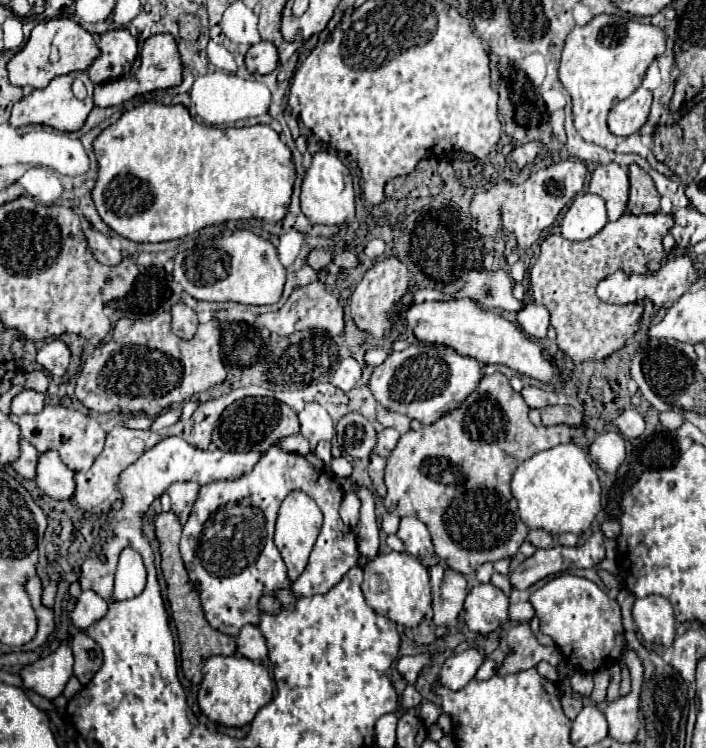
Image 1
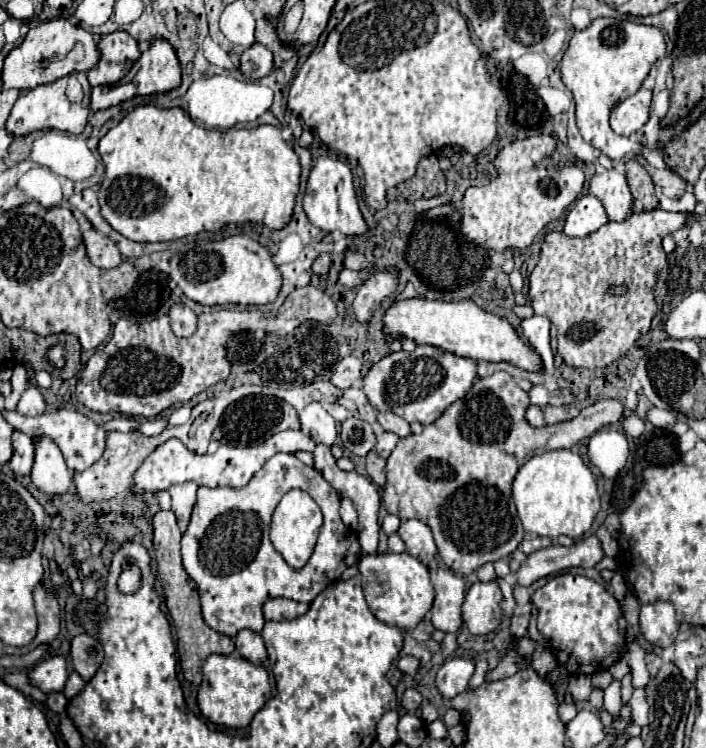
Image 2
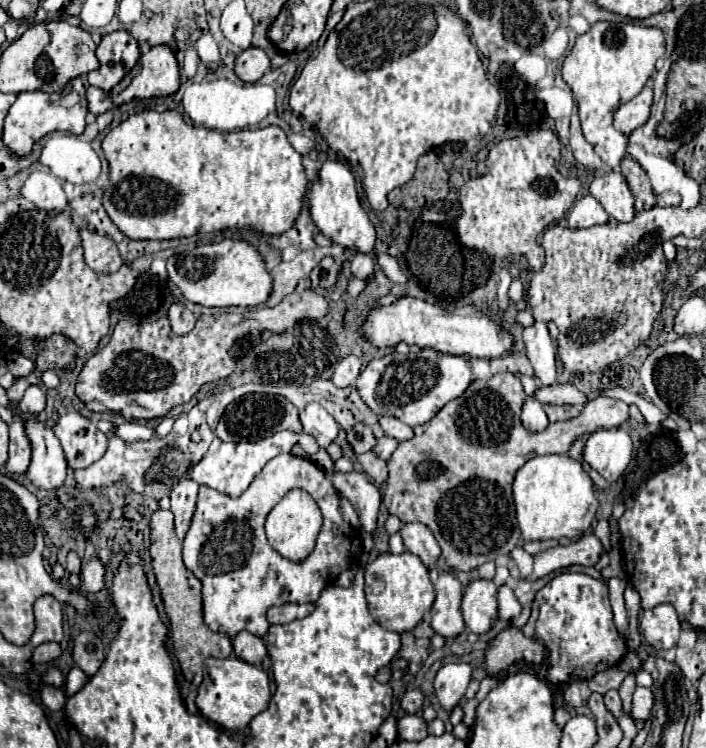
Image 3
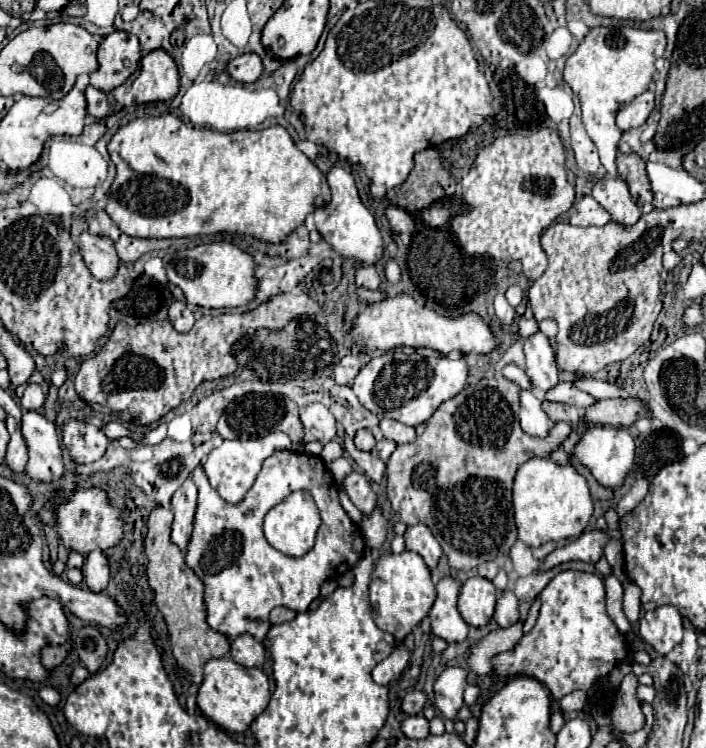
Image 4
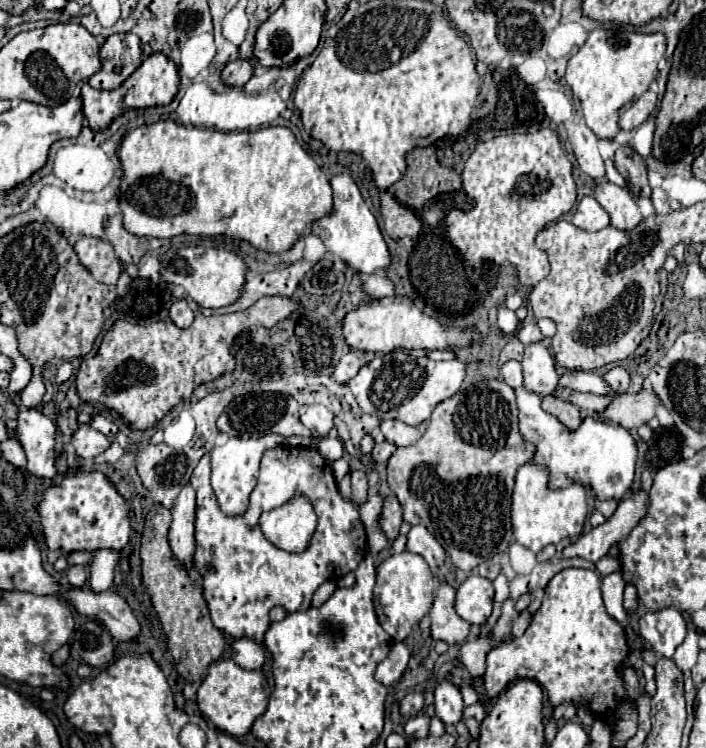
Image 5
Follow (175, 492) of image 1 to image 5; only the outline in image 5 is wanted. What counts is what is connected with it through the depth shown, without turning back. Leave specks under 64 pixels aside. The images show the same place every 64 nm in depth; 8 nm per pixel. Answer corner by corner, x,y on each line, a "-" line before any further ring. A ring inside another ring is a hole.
190,484
182,488
174,506
172,506
172,524
168,532
168,542
174,556
186,566
192,568
194,554
194,512
196,512
196,492

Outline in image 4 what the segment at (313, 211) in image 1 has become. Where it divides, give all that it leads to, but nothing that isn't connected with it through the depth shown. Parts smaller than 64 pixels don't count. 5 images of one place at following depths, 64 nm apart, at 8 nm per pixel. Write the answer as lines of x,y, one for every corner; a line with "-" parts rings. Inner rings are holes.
332,166
326,172
326,180
330,186
330,202
326,202
314,210
314,220
316,220
318,232
338,254
354,258
354,260
362,260
366,264
378,262
382,258
382,236
376,228
372,214
360,202
354,176
340,166

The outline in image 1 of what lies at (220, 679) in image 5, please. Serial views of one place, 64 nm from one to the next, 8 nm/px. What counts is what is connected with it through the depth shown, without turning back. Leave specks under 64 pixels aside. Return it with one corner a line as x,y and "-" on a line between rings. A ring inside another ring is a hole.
210,656
202,668
202,684
198,690
200,710
218,724
224,726
244,726
254,720
273,698
274,682
268,668
260,662
252,662
244,656

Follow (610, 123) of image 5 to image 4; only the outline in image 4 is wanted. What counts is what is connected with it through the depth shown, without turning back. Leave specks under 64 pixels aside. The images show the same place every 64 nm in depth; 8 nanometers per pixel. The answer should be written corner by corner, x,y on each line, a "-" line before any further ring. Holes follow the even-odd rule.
600,26
592,28
586,38
578,44
576,52
568,56
564,68
564,80
572,88
574,94
580,98
582,106
582,122
598,148
600,162
604,164
608,176
618,178
616,172
616,156
618,144
622,138
620,128
616,126
614,118
622,104
628,104
632,98
648,90
648,84
656,72
656,58
664,54
666,36
662,30
642,30
630,26

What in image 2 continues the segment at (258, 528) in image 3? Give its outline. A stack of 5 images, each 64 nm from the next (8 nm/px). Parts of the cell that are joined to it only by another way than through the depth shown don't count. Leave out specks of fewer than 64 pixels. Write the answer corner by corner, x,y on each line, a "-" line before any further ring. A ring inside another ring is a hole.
282,452
266,460
266,464
252,476
252,482
248,482
244,488
238,488
238,490
236,488
206,488
206,486
198,488
198,502
192,510
190,524
182,536
182,562
188,576
198,586
204,622
216,632
226,634
230,638
234,638
242,628
260,632
264,626
262,604
268,598
282,596
282,598
310,604
326,586
334,584
348,566
360,560
358,538
352,530
344,526
344,522
338,516
338,508
340,508
340,494
322,478
322,474
306,466
304,462
300,462
294,454
282,454
-
292,488
302,488
304,492
308,492
324,514
324,524
320,528
316,548
302,570
294,570
286,566
284,558
276,552
276,548
268,540
268,526
270,526
272,510
276,510
278,500
282,500
282,496

